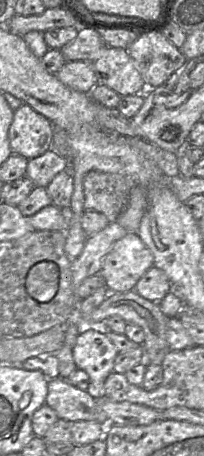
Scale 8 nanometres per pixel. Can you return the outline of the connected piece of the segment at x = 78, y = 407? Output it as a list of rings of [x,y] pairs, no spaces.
[[[61,377],[49,379],[45,405],[53,409],[59,419],[108,424],[106,415],[96,405],[95,399]]]

